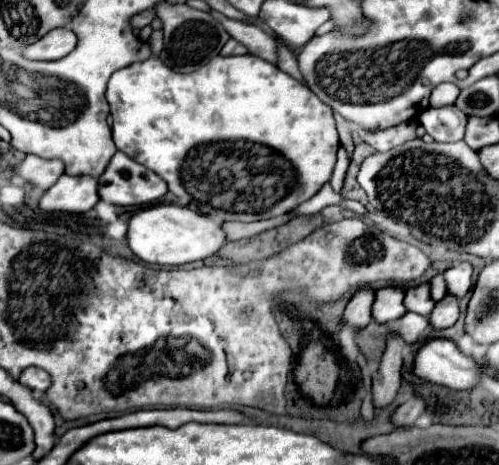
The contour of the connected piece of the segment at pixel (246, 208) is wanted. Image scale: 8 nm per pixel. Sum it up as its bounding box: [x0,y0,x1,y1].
[107,55,339,221]

